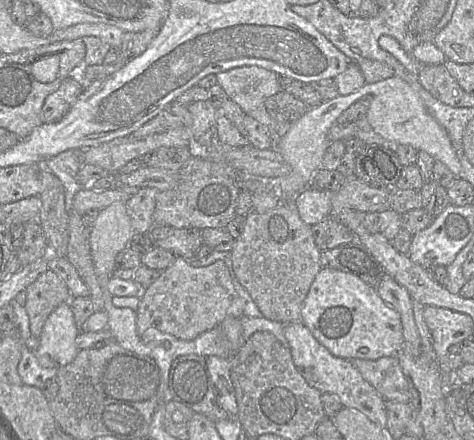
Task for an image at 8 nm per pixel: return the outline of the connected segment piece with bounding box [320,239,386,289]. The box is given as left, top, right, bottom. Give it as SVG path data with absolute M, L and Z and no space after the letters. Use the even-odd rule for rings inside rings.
M356 239L333 249L321 251L320 263L322 267L354 275L375 289L386 275L382 265Z

